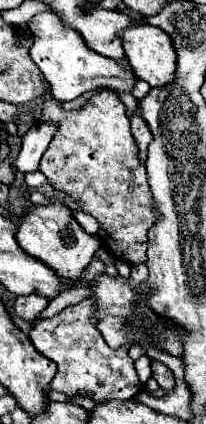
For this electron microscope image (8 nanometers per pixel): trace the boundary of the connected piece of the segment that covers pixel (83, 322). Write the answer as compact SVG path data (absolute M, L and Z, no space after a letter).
M85 298L75 306L67 306L49 320L39 320L31 328L29 338L33 346L57 364L57 374L49 386L51 390L67 396L89 396L97 404L107 400L131 400L141 392L141 382L137 378L133 360L129 358L125 346L111 350L95 328L95 322L95 306L89 298Z

